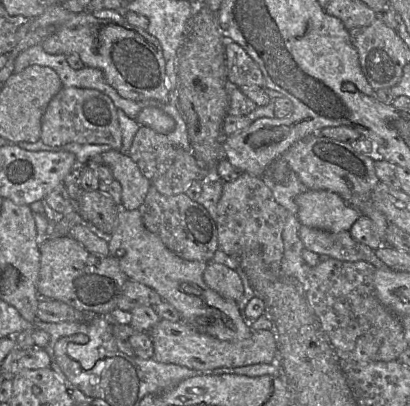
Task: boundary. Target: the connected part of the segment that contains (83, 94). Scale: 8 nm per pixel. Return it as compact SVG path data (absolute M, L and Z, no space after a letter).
M67 87L50 101L42 118L40 140L49 146L77 144L107 144L114 150L122 147L122 131L117 108L104 93L87 88Z

